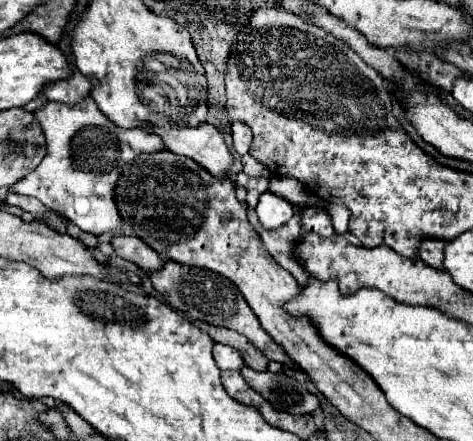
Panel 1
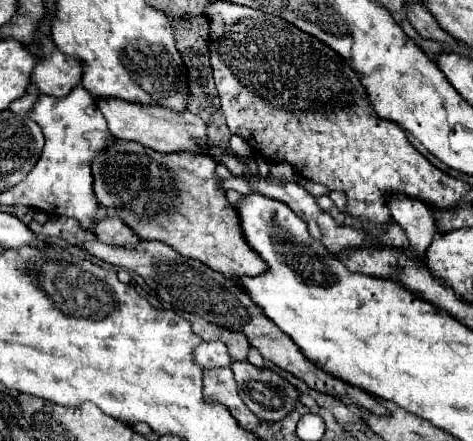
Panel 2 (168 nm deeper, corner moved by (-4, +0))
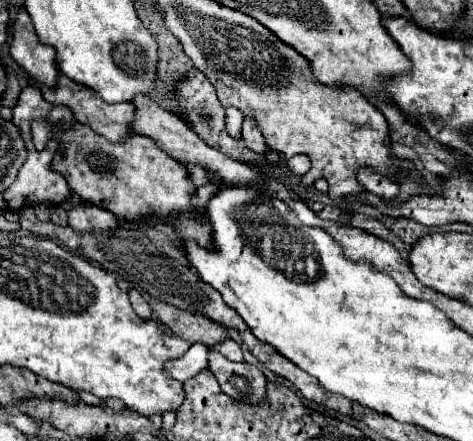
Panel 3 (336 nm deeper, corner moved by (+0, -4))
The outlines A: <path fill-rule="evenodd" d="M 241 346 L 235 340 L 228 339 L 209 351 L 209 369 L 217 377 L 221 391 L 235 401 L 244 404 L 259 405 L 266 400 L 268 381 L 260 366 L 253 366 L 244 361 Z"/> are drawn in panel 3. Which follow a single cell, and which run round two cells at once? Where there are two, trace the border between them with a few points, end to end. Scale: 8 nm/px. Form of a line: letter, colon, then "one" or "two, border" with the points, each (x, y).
A: two, border (212, 348), (233, 361), (243, 361)

